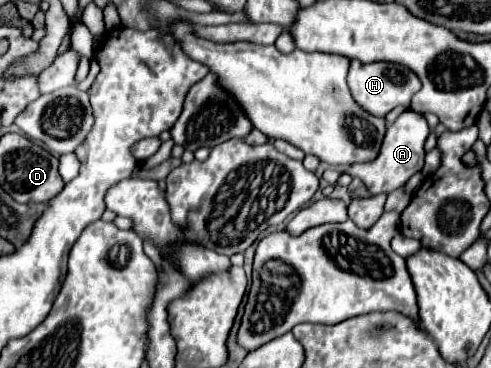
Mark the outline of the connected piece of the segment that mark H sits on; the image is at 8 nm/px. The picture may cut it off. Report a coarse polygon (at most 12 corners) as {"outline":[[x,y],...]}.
{"outline":[[352,59],[354,101],[384,117],[410,105],[420,79],[404,65]]}

